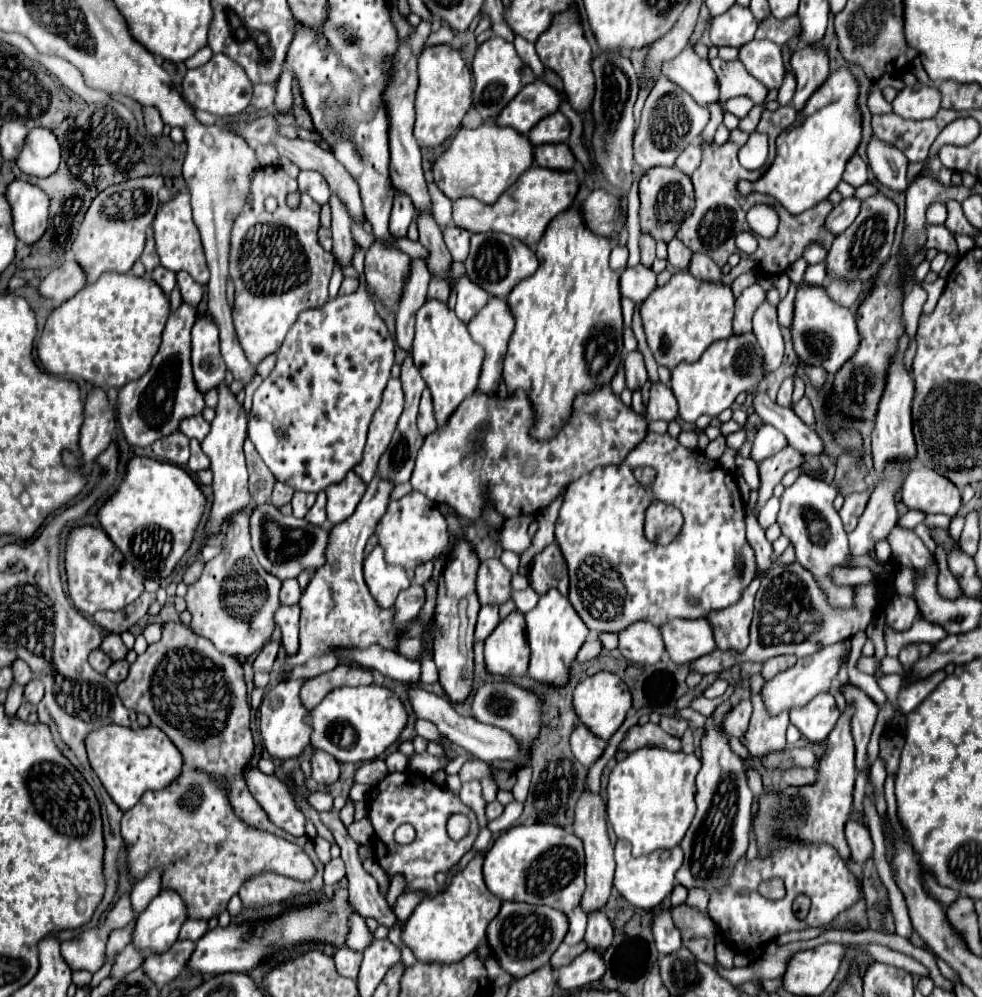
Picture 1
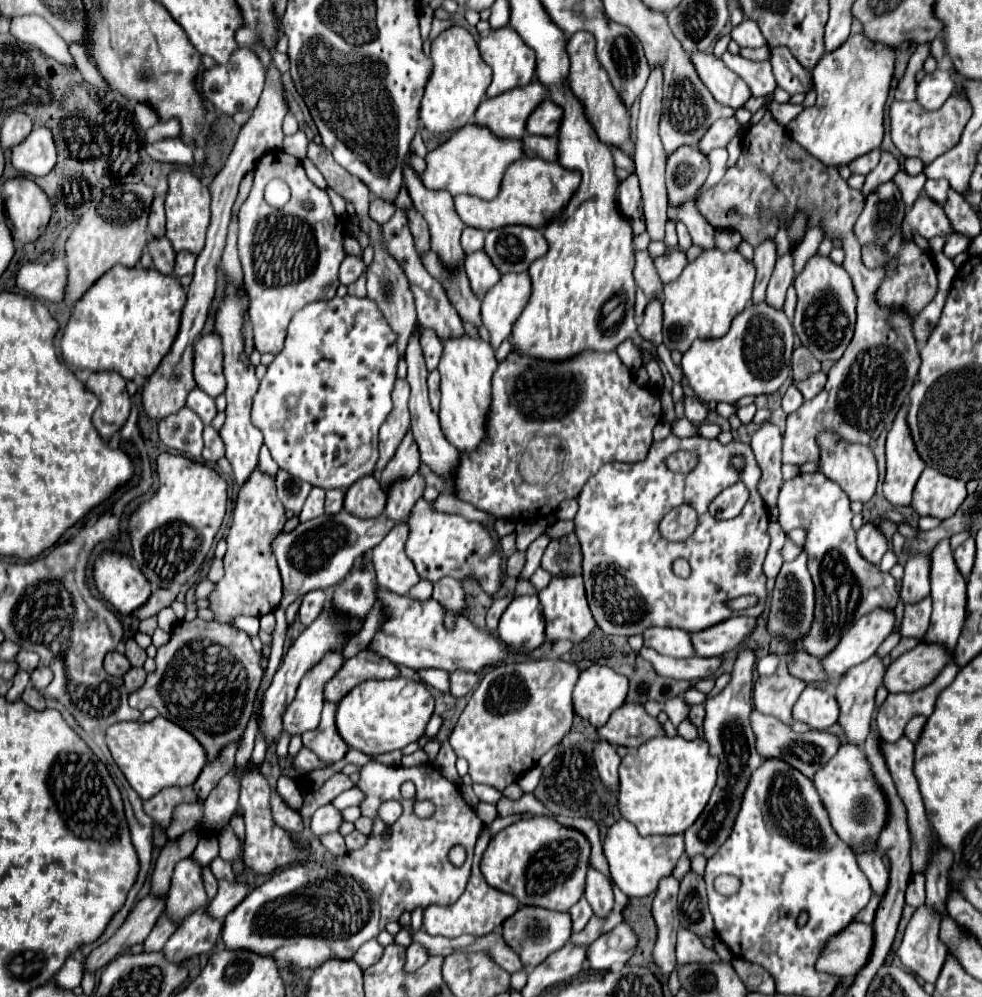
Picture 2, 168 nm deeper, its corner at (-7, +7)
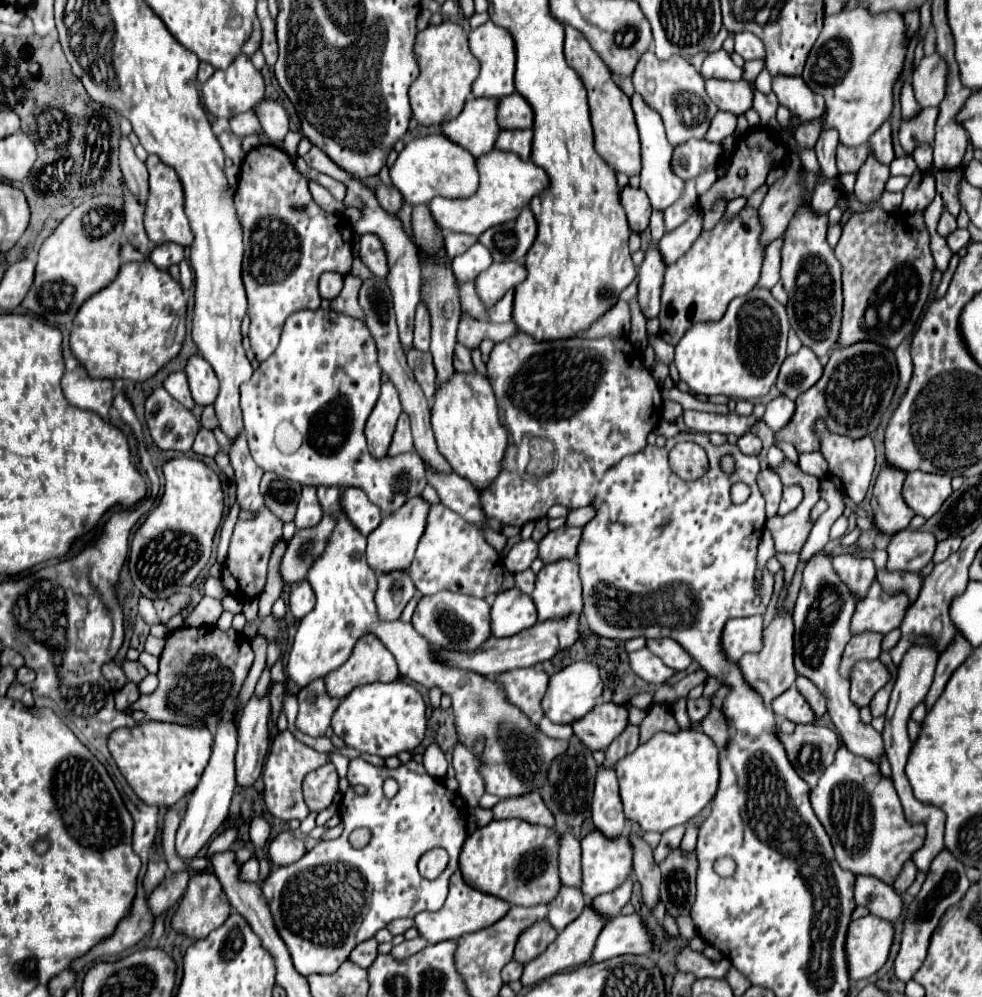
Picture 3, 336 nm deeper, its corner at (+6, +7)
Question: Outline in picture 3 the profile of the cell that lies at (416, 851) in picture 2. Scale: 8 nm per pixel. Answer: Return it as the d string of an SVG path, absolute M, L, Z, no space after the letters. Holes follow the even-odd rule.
M358 757L350 763L348 779L350 779L350 785L366 787L366 793L358 795L352 791L352 787L344 793L338 805L338 811L344 823L342 835L334 841L318 841L314 849L310 849L300 861L292 865L272 867L270 877L260 883L264 897L268 899L270 911L274 915L276 927L282 933L282 939L290 949L294 967L304 977L314 975L314 973L318 975L336 973L336 969L348 959L350 951L358 943L374 937L376 931L384 929L390 921L398 917L416 917L420 911L438 911L446 901L448 879L458 869L458 855L466 839L464 799L458 793L454 795L454 791L448 791L446 785L442 785L438 779L430 777L422 763L416 763L414 759L410 759L406 765L400 765L396 769L384 769L384 765L376 767L364 761L362 757ZM384 777L392 777L400 785L396 797L392 799L386 799L382 793ZM356 827L368 827L372 833L370 843L362 849L354 849L348 843L348 835ZM434 847L446 849L450 855L450 861L448 861L446 871L438 879L428 881L418 873L418 859Z

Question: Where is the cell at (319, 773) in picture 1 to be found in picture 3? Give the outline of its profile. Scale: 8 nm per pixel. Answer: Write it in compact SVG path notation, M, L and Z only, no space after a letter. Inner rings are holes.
M318 677L298 693L298 705L296 727L306 735L322 737L322 733L330 727L330 719L340 701L328 695L324 677Z

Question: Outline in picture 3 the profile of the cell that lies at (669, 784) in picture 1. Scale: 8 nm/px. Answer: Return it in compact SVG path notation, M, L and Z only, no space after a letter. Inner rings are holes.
M698 729L678 733L658 731L634 753L618 761L616 775L626 819L640 823L642 831L664 833L700 815L716 795L718 747Z

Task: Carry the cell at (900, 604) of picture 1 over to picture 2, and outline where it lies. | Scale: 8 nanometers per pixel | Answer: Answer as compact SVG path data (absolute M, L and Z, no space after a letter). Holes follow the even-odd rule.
M915 555L905 565L901 601L905 605L913 605L925 599L927 595L929 595L929 559L927 555Z

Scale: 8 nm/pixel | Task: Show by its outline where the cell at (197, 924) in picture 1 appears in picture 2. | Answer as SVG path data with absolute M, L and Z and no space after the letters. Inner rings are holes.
M219 881L219 893L213 901L209 901L209 905L205 907L205 913L213 919L223 919L229 911L233 911L247 897L247 893L249 889L241 881L237 883Z

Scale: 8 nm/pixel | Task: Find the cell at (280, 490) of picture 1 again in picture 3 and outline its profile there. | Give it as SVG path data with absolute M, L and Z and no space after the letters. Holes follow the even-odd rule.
M264 473L260 491L264 495L266 507L284 523L294 521L296 505L300 501L302 485L296 481L288 481L284 477L276 477L276 473Z

